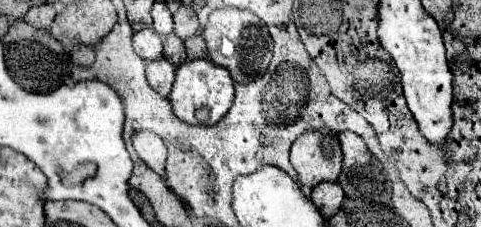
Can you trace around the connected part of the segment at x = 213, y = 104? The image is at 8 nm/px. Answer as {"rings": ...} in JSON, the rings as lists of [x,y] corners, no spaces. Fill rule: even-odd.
{"rings":[[[192,59],[176,69],[176,79],[170,91],[174,113],[190,125],[214,125],[230,109],[234,101],[234,81],[228,69],[214,65],[210,59]]]}

